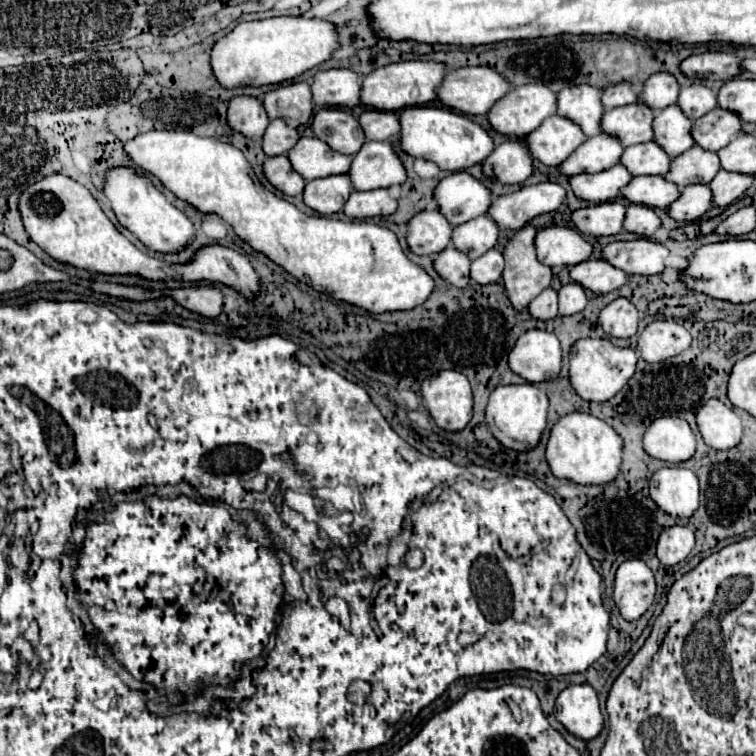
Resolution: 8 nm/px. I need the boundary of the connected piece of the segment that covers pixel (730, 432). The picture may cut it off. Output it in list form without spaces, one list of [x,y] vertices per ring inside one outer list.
[[[710,399],[698,411],[698,429],[714,449],[732,449],[742,439],[742,421],[736,411],[718,399]]]

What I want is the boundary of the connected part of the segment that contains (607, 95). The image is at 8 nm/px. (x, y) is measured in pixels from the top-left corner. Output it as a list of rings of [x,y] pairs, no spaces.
[[[618,83],[618,85],[612,85],[612,87],[604,89],[602,101],[604,101],[604,109],[614,109],[614,107],[636,103],[638,93],[630,83]]]

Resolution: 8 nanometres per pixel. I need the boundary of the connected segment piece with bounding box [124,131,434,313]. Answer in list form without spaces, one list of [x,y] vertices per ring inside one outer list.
[[[148,131],[140,137],[134,137],[132,141],[126,141],[124,151],[138,167],[160,179],[162,185],[170,189],[178,199],[188,201],[202,213],[214,213],[222,217],[228,225],[232,225],[234,233],[254,251],[264,253],[270,261],[296,277],[300,283],[306,283],[312,289],[330,295],[332,299],[346,301],[370,313],[386,313],[414,309],[422,305],[434,289],[432,277],[418,265],[408,261],[408,257],[400,249],[396,235],[390,229],[378,227],[368,221],[340,221],[316,215],[310,217],[298,211],[286,199],[280,199],[272,191],[264,189],[258,179],[252,179],[252,167],[246,161],[244,153],[230,143],[222,143],[210,137],[198,137],[188,131]]]

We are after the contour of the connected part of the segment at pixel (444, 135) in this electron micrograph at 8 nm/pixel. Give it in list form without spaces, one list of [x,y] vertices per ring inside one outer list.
[[[412,107],[400,113],[400,147],[412,157],[422,157],[436,163],[438,169],[454,173],[474,163],[482,163],[494,151],[494,141],[488,131],[452,109]]]

